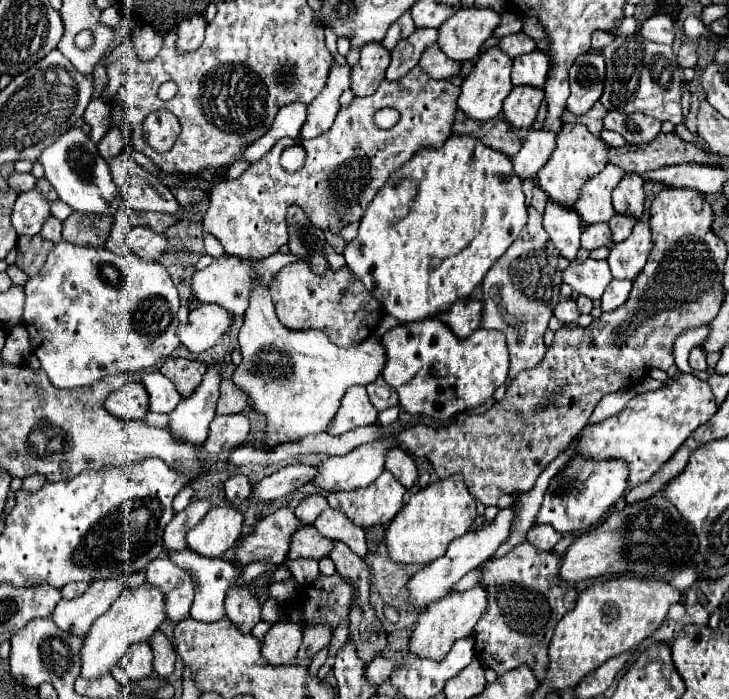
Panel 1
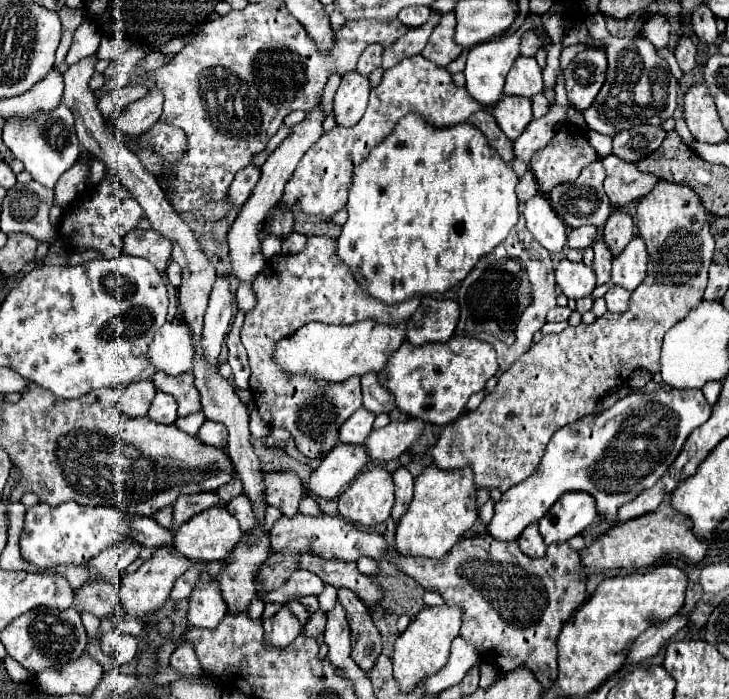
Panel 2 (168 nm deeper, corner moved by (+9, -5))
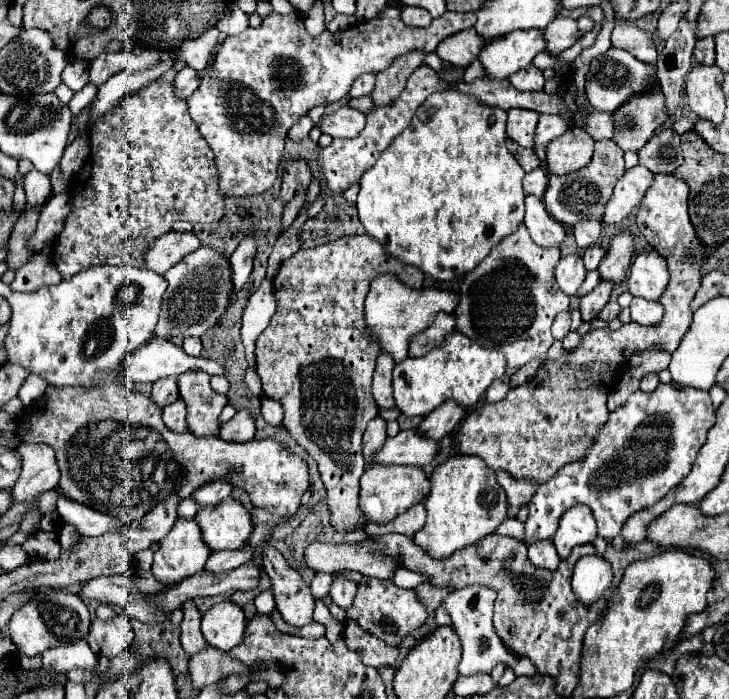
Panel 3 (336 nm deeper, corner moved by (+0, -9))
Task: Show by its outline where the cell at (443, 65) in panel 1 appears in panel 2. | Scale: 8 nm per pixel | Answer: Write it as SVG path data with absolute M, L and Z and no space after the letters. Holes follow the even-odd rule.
M448 12L440 18L438 26L432 30L428 44L422 50L422 56L430 62L434 62L436 66L448 66L452 60L456 60L462 52L462 48L454 42L454 12Z

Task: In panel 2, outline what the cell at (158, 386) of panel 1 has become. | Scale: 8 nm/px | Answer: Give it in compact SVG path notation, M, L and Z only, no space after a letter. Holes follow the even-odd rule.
M158 392L150 410L148 410L148 418L158 422L158 424L172 424L178 418L174 398L170 398L170 394Z

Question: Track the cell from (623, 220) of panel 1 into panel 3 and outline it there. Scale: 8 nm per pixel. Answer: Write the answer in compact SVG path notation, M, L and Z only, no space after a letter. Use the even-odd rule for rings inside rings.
M599 282L599 286L591 292L591 294L585 294L581 300L579 300L579 310L581 310L581 318L591 322L593 318L597 318L597 312L607 304L607 300L611 298L613 294L613 282Z

